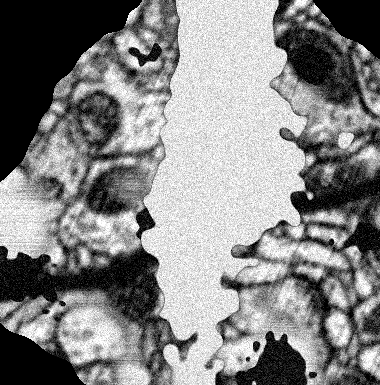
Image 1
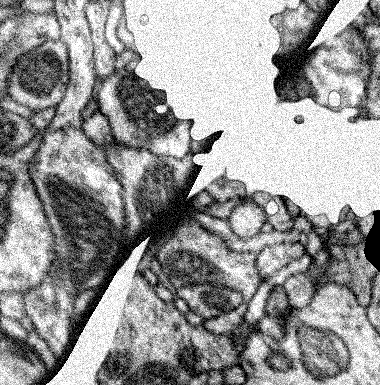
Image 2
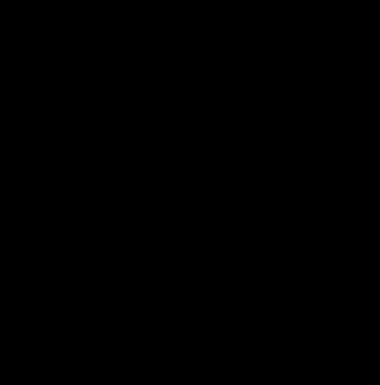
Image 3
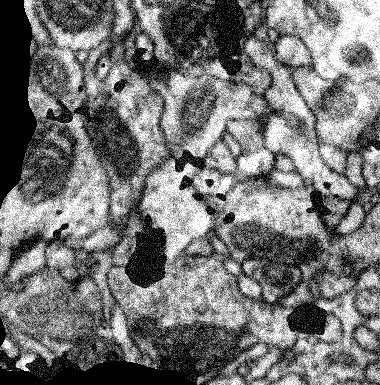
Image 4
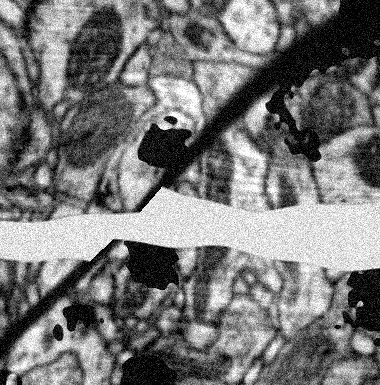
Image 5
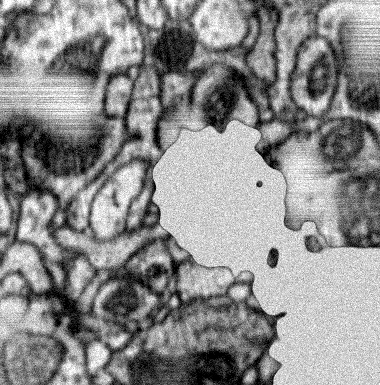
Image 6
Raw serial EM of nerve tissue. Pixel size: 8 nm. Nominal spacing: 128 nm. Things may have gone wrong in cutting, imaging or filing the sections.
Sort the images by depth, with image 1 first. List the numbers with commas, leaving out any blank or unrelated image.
1, 4, 2, 6, 5

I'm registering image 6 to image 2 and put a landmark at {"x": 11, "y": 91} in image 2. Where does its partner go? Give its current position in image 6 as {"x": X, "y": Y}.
{"x": 350, "y": 90}

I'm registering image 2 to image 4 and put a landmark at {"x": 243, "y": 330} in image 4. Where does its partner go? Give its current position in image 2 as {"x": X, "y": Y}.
{"x": 186, "y": 361}

